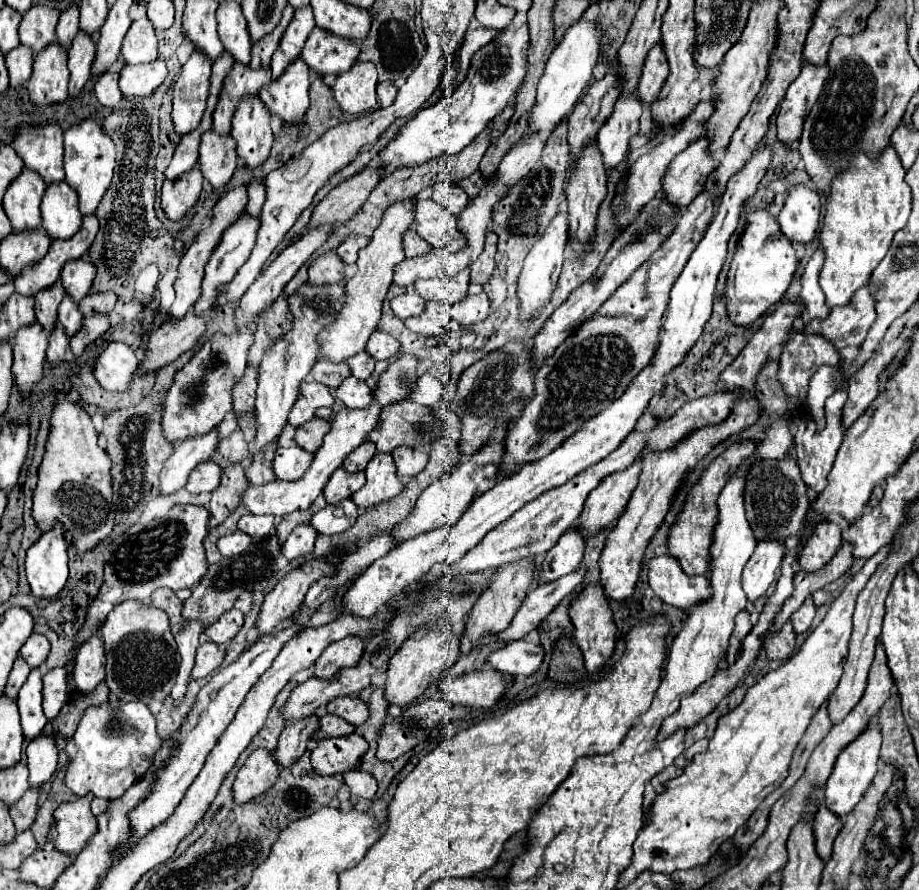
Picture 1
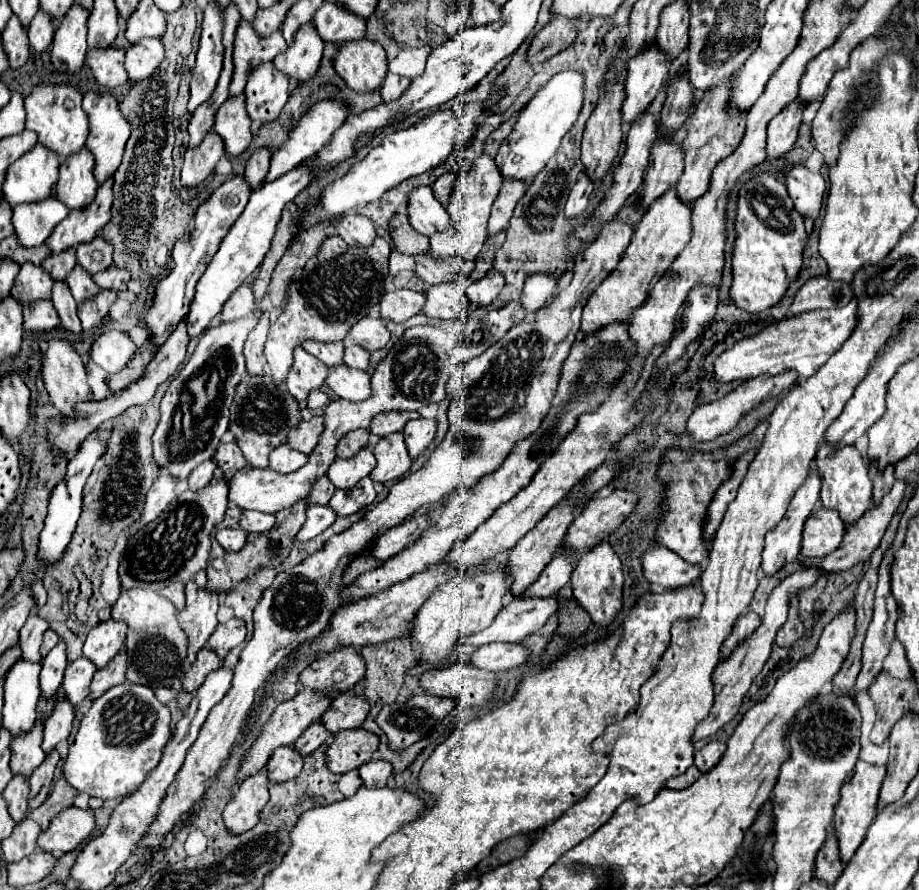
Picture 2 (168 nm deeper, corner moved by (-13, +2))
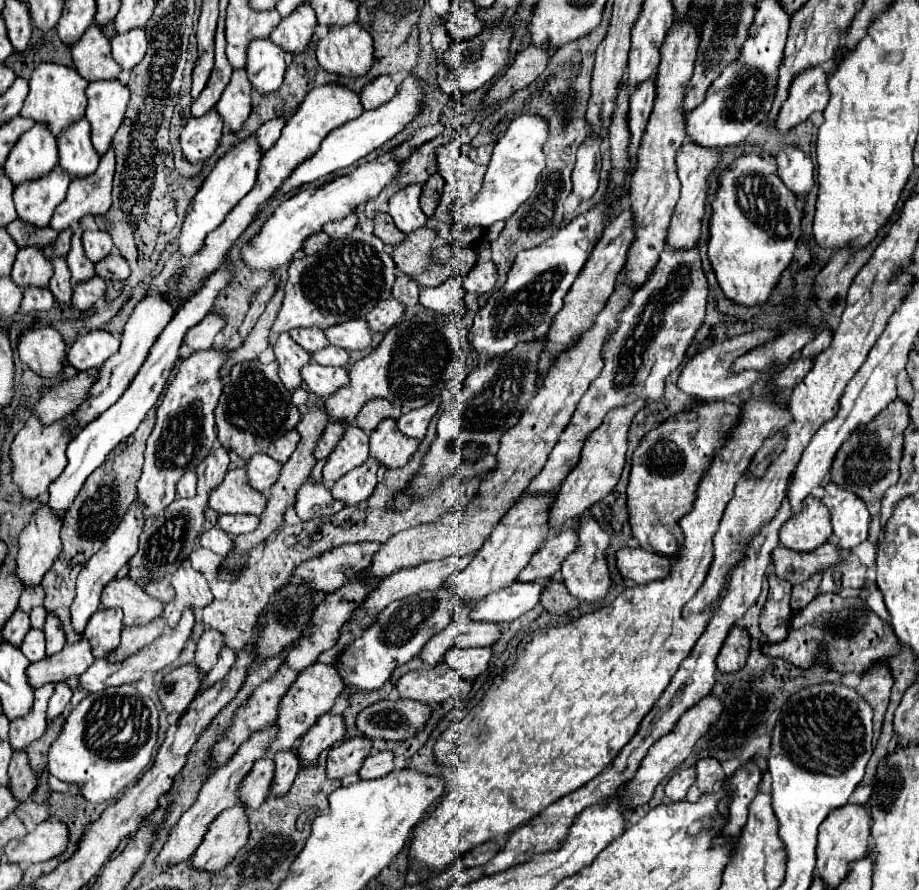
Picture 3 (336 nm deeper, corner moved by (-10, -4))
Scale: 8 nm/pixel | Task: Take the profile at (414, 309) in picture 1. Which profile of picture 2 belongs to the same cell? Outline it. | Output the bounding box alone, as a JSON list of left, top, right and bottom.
[380,289,426,321]

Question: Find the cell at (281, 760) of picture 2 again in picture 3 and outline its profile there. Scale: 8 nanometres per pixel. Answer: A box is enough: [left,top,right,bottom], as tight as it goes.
[237,757,273,809]

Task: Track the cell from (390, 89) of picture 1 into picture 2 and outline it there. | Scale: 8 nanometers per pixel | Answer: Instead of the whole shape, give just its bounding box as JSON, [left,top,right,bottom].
[380,73,410,103]

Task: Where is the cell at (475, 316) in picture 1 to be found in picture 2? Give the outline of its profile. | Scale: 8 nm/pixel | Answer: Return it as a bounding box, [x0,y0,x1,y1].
[468,273,504,307]

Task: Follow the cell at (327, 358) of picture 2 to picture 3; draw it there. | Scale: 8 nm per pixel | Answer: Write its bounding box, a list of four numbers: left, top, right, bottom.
[289,325,329,353]

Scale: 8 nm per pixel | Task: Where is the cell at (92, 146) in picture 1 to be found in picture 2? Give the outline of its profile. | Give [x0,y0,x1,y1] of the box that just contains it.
[82,93,130,185]

